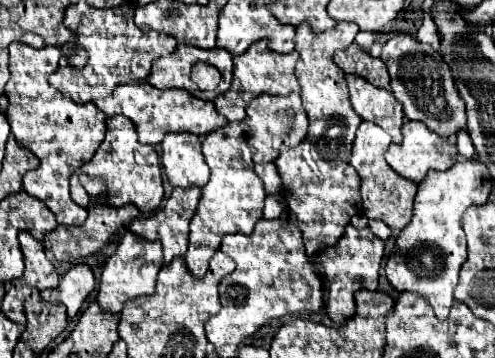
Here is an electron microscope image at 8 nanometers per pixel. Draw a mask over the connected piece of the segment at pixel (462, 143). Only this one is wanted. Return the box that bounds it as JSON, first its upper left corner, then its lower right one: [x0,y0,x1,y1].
[457,130,475,160]

